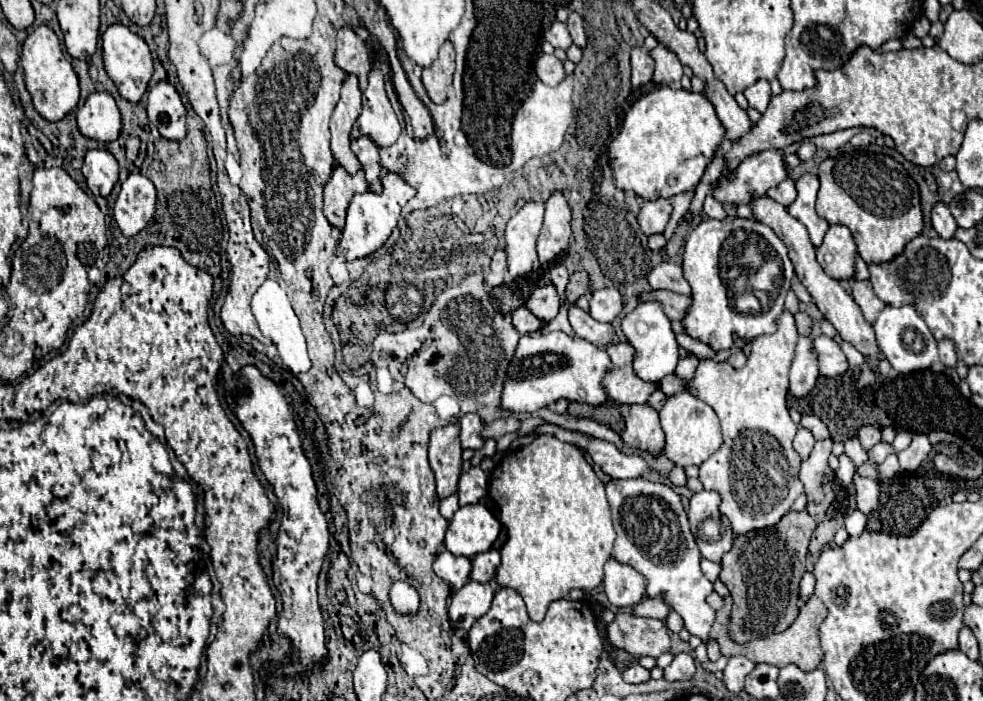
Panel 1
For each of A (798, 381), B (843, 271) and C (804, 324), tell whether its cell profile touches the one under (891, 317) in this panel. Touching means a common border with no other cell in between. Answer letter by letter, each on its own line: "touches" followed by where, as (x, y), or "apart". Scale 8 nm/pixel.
A: apart
B: apart
C: apart

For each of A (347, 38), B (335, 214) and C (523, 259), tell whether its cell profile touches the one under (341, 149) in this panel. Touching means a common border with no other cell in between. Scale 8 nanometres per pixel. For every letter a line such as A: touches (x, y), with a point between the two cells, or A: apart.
A: touches (357, 79)
B: touches (347, 170)
C: apart

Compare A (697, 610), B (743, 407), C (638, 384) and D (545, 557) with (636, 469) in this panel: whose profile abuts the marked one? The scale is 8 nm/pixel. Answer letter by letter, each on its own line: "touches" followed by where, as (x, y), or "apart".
A: touches (626, 478)
B: apart
C: apart
D: touches (561, 439)

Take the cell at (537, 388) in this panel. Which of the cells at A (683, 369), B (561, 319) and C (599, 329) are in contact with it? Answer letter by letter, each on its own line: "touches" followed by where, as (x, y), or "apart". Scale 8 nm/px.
A: apart
B: touches (564, 333)
C: touches (591, 343)

